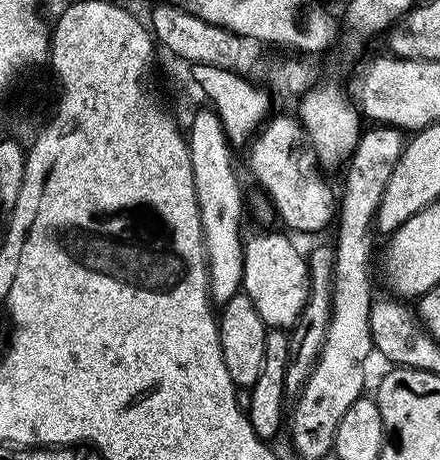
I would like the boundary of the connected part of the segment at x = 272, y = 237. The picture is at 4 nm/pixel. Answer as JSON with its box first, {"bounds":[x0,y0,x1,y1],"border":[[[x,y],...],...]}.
{"bounds":[241,231,309,329],"border":[[[253,231],[244,236],[245,260],[243,261],[243,277],[241,285],[243,294],[251,297],[251,301],[258,311],[259,317],[263,317],[266,328],[289,329],[300,319],[303,313],[303,305],[307,305],[309,296],[309,264],[306,256],[288,239],[288,234],[280,235],[277,231]]]}

